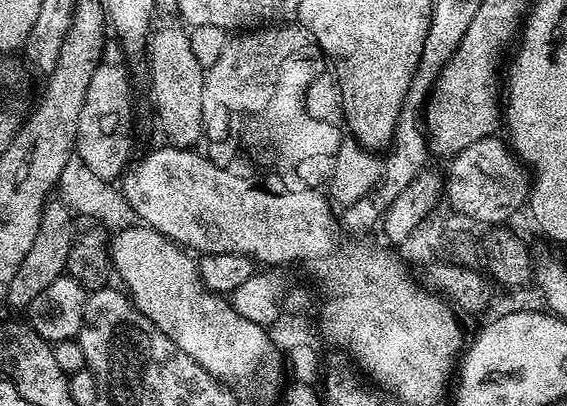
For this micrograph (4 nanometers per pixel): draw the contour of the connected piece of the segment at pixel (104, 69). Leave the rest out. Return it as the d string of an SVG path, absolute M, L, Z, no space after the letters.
M119 42L107 43L100 57L98 68L90 79L90 88L86 88L86 100L82 103L82 112L78 115L78 132L74 154L90 168L102 181L115 183L130 165L132 154L132 78L128 75L129 63L124 57L124 48Z

